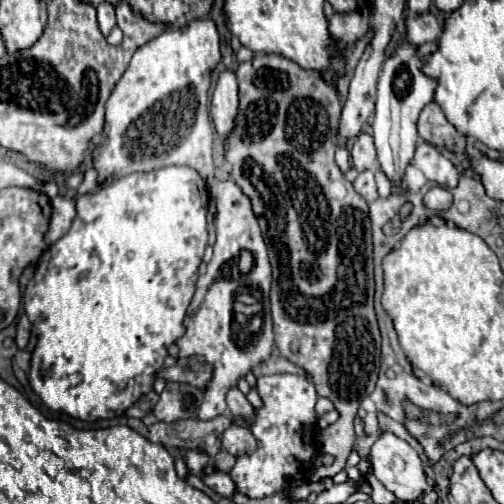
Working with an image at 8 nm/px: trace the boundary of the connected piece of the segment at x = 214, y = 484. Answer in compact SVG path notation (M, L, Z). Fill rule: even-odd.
M214 471L212 475L204 475L202 479L204 479L204 483L206 483L210 489L214 489L218 495L222 495L222 497L226 497L226 499L232 499L234 493L236 493L234 481L232 481L230 475L224 473L224 471Z

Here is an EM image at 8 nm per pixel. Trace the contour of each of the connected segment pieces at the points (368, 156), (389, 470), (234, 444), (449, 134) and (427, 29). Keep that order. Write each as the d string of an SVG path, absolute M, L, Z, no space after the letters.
M362 133L354 139L352 143L352 167L360 173L366 169L376 167L376 149L374 149L374 139L368 133Z
M382 433L382 435L378 437L378 441L372 445L368 457L370 457L370 463L372 463L372 469L374 469L376 479L378 479L390 493L394 493L398 499L412 503L412 501L416 501L422 493L426 493L428 483L426 483L426 475L424 475L422 461L420 461L418 453L416 453L404 439L398 439L396 435L390 435L390 433Z
M234 423L222 435L222 449L226 449L228 453L232 453L234 457L248 455L250 451L254 451L254 447L256 447L254 435L250 435L250 429L248 427L238 427Z
M428 103L420 113L418 135L434 147L446 147L452 153L464 153L466 149L466 137L448 123L438 103Z
M428 11L428 13L420 13L420 15L408 15L406 17L406 41L410 45L422 45L428 41L436 41L440 35L440 25L436 21L436 17Z

